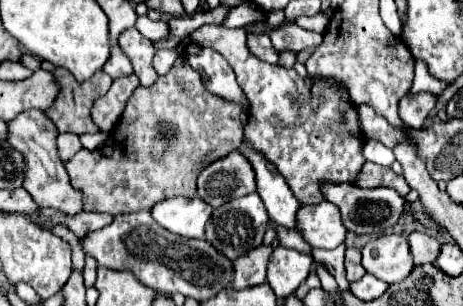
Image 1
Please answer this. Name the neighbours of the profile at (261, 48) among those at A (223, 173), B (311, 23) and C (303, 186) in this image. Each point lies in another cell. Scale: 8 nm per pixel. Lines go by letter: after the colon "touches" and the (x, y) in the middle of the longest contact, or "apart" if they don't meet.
A: apart
B: apart
C: touches (255, 54)

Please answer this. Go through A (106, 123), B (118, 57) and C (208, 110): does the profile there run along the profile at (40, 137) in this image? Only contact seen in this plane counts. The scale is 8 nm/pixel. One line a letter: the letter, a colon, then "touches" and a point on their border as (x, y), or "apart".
A: apart
B: apart
C: touches (74, 186)

